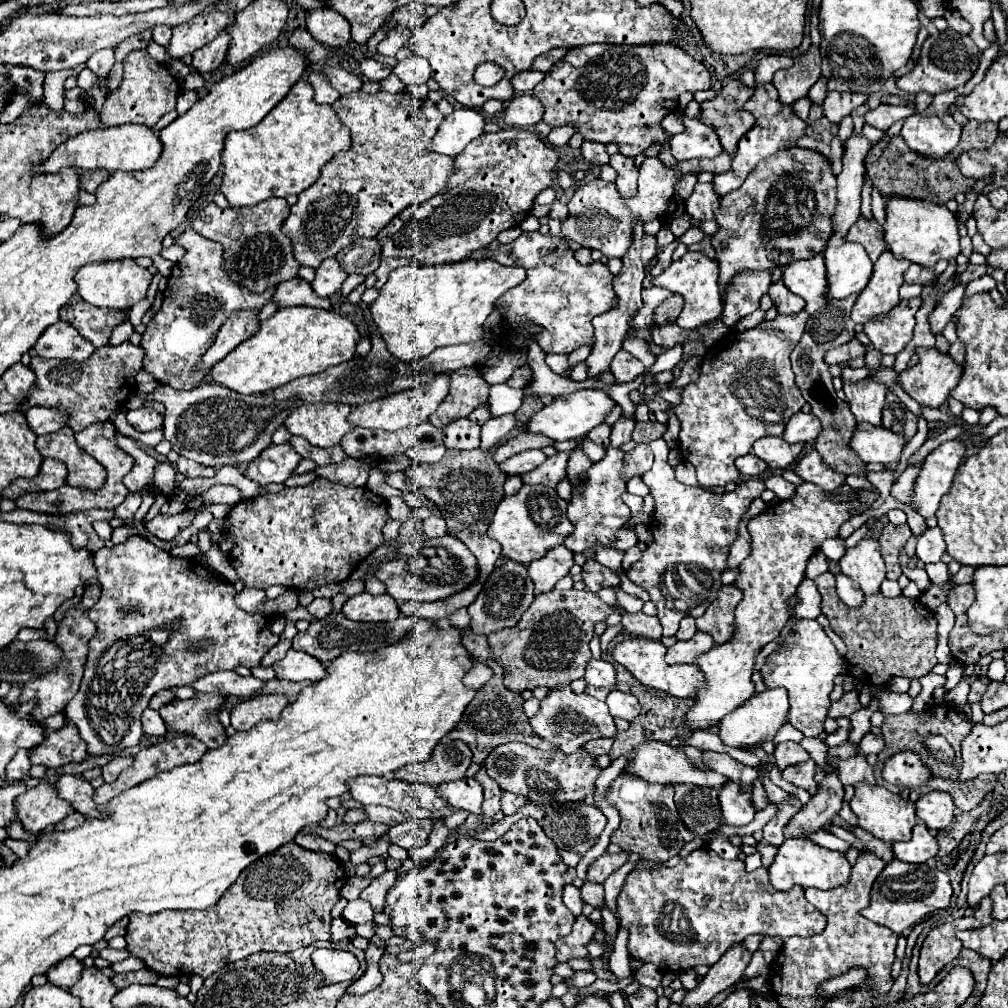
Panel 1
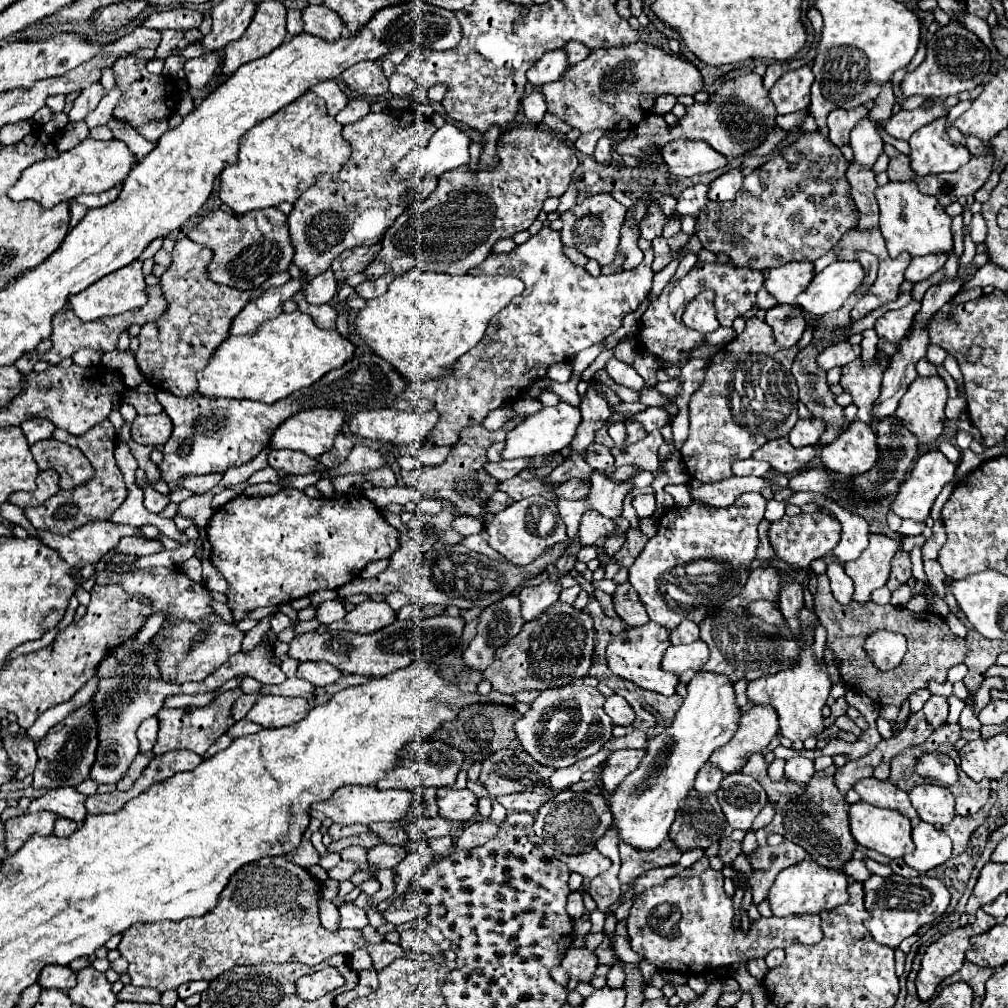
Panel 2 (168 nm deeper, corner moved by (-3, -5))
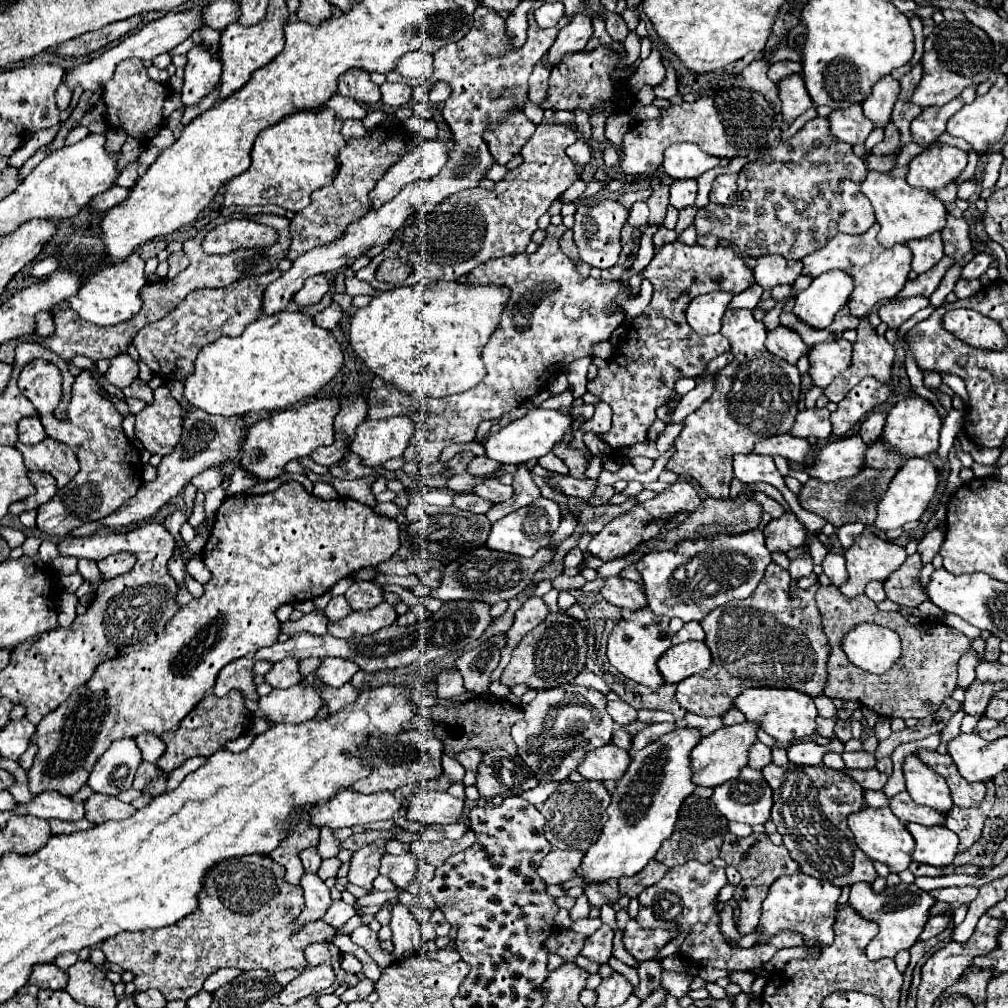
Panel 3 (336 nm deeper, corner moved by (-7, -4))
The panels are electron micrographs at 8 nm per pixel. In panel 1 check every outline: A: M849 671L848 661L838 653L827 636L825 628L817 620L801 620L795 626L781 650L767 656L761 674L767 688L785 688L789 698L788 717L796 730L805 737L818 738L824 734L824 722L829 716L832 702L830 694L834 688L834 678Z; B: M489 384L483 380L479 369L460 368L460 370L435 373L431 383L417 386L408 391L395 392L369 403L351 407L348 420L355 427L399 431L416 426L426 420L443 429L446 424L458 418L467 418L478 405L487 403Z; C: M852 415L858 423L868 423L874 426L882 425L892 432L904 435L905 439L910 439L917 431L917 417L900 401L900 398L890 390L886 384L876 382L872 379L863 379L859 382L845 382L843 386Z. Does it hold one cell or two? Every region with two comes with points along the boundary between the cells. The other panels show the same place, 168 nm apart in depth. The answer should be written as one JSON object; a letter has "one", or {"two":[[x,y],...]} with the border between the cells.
{"A":"one","B":{"two":[[447,372],[448,391],[428,417],[429,419]]},"C":{"two":[[888,388],[881,411],[882,424]]}}

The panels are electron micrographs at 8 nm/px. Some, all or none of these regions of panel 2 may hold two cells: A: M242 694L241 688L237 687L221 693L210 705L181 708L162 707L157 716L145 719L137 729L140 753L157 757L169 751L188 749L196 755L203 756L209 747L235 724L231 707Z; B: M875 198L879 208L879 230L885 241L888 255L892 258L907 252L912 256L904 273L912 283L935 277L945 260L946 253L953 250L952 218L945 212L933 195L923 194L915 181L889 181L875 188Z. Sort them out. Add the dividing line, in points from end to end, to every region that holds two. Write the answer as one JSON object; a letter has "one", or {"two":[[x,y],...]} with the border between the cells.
{"A":{"two":[[157,716],[157,738],[150,753]]},"B":{"two":[[945,254],[937,252],[912,257]]}}

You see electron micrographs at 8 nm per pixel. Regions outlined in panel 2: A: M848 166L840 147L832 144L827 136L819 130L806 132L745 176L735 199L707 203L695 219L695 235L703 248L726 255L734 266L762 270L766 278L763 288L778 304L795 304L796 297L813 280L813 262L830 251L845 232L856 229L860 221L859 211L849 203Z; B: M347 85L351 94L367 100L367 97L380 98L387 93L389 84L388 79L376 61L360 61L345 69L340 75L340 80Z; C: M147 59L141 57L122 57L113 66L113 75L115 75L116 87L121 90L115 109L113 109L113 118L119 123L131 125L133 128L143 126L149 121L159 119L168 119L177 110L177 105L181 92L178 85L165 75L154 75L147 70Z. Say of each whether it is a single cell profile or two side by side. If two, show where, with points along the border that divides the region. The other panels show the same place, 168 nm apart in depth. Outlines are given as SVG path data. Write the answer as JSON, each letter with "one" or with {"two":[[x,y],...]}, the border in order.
{"A":{"two":[[812,263],[806,260],[791,260],[769,267],[763,271]]},"B":"one","C":"one"}

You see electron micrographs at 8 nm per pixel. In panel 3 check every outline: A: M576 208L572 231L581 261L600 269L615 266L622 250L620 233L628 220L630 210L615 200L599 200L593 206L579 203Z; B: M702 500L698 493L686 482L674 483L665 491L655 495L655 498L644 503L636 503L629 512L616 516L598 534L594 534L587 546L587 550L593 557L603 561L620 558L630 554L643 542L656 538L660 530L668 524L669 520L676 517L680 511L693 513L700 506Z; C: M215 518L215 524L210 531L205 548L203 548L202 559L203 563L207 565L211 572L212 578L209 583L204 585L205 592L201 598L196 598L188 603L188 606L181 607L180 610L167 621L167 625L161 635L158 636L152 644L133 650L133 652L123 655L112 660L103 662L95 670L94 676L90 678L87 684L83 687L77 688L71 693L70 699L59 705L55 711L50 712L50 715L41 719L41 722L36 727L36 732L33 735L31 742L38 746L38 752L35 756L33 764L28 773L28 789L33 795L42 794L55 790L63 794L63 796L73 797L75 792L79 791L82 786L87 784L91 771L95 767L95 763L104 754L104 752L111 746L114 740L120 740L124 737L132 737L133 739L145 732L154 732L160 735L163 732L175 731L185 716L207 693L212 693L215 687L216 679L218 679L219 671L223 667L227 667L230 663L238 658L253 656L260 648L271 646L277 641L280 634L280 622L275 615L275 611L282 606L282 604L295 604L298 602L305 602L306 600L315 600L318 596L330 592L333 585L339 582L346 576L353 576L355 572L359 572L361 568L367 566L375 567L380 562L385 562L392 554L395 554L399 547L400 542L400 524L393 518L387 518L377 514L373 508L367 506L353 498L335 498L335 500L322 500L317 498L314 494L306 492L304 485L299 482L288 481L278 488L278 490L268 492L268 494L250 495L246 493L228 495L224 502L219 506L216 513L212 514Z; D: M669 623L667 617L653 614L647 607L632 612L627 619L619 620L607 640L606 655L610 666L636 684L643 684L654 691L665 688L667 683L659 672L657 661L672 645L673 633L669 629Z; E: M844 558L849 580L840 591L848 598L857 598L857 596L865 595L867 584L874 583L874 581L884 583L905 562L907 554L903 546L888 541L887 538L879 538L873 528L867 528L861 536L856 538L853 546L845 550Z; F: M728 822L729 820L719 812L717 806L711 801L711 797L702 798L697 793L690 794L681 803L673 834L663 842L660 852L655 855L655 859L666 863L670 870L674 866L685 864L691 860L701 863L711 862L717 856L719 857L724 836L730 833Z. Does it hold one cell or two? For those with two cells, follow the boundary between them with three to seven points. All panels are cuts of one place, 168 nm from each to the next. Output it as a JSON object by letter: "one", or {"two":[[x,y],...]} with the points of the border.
{"A":"one","B":"one","C":"one","D":"one","E":"one","F":"one"}

